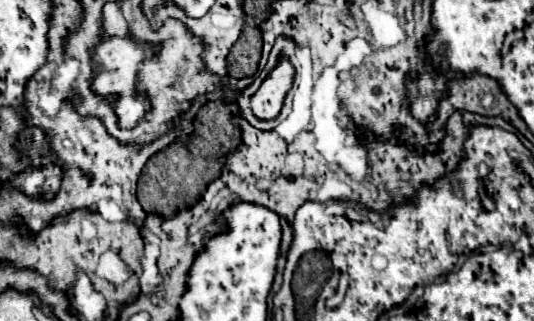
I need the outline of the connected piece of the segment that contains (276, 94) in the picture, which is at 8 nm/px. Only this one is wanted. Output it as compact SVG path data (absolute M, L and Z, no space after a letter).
M280 57L276 67L266 75L260 89L250 97L250 109L258 119L276 119L282 111L286 93L294 83L294 65Z

